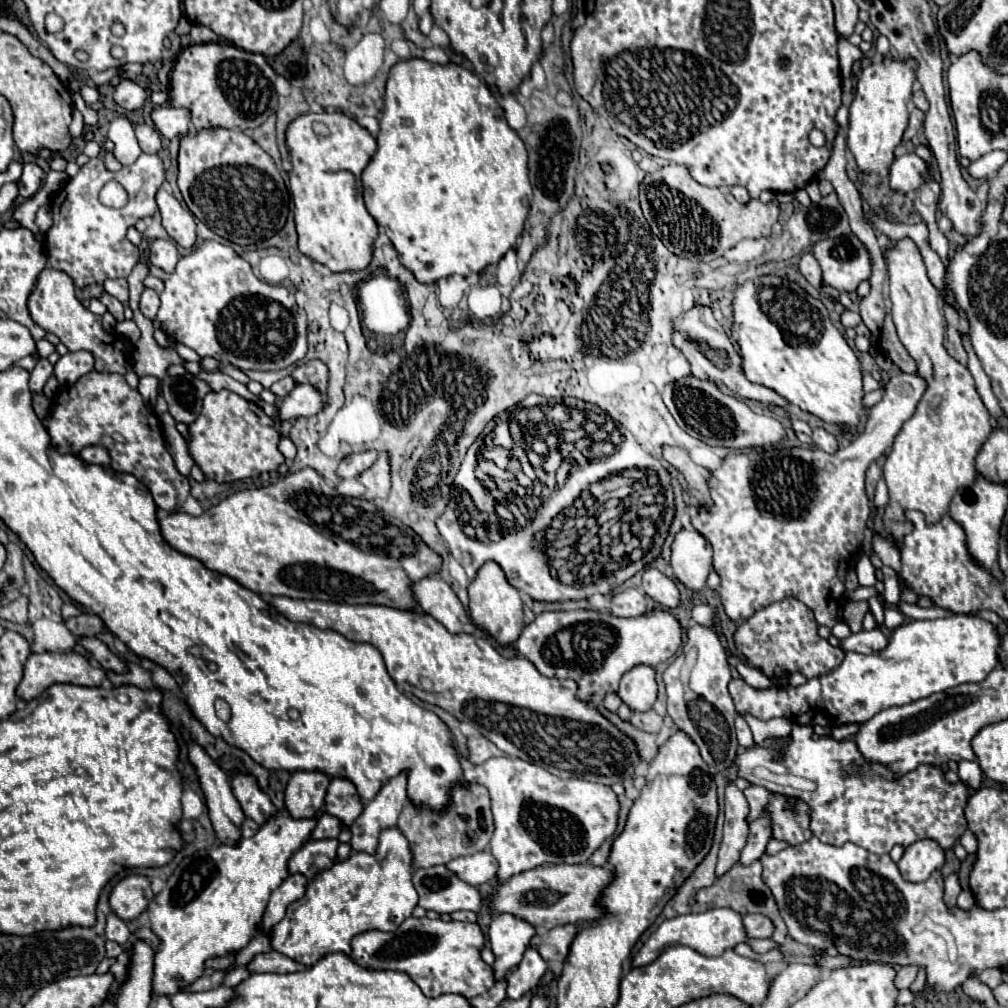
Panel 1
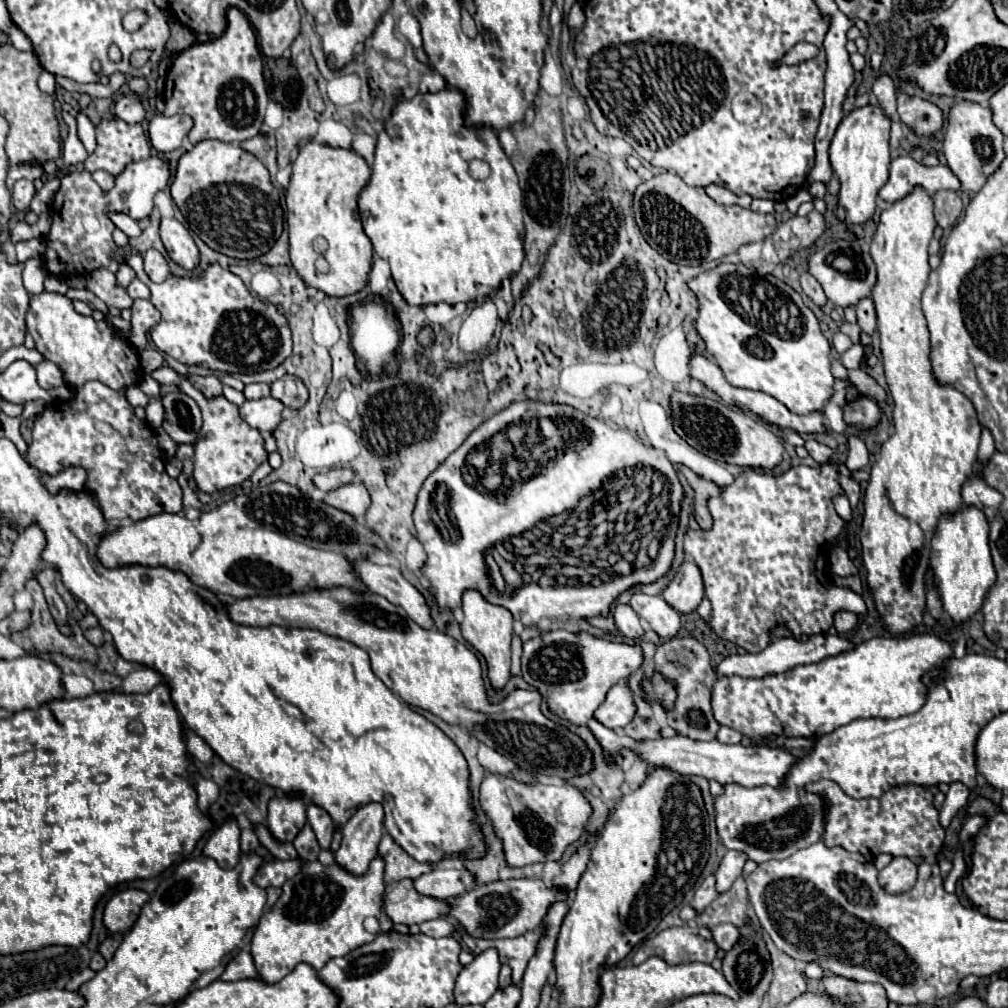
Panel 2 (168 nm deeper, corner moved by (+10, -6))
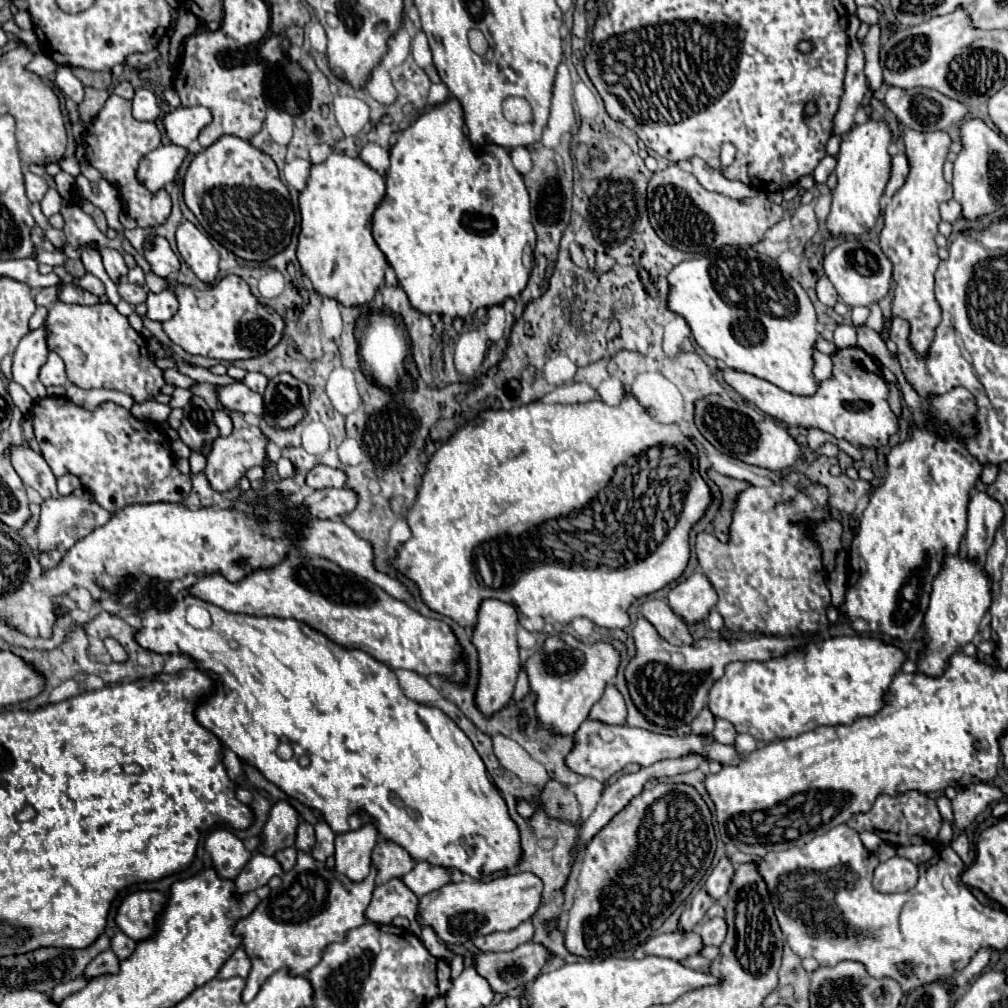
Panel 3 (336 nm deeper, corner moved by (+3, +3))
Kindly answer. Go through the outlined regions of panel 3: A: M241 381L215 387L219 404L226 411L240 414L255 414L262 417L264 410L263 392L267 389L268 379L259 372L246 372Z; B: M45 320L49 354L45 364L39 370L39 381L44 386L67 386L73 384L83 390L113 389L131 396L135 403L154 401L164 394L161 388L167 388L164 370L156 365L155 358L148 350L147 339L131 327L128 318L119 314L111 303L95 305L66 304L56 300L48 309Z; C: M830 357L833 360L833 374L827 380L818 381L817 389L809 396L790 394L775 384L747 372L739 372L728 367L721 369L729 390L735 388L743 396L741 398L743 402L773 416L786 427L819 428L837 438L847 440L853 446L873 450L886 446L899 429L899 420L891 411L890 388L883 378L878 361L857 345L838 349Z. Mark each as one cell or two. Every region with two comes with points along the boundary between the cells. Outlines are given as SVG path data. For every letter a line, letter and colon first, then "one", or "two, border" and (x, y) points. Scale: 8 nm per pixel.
A: two, border (242, 380), (252, 391), (262, 394)
B: two, border (50, 351), (54, 351), (62, 360), (69, 383)
C: one

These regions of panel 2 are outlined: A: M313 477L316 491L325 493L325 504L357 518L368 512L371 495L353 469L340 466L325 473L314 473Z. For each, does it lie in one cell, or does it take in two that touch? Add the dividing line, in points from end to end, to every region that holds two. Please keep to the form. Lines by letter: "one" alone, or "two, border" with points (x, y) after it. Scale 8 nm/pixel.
A: two, border (357, 477), (341, 485), (325, 493)

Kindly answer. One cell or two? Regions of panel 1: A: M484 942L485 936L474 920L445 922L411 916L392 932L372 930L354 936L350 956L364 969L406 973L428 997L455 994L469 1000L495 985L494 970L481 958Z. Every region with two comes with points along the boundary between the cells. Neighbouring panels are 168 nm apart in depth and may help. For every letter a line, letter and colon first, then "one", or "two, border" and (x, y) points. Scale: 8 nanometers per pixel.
A: one

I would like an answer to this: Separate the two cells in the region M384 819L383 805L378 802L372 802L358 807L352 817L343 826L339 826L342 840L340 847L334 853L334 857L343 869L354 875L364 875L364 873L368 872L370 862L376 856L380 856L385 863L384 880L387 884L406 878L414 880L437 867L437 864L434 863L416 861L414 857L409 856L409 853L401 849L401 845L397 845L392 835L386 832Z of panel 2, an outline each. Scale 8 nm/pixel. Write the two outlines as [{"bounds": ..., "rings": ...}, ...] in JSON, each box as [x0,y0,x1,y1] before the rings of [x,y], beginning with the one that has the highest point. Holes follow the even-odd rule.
[{"bounds":[334,802,386,875],"rings":[[[372,802],[358,807],[352,817],[339,826],[342,840],[334,857],[343,869],[354,875],[368,872],[370,862],[377,856],[377,845],[386,831],[384,819],[383,805]]]},{"bounds":[377,831,437,884],"rings":[[[386,831],[383,832],[382,840],[377,845],[377,856],[380,856],[385,863],[386,884],[406,878],[414,880],[437,867],[434,863],[416,861],[414,857],[401,849],[401,845],[397,845],[392,835]]]}]

